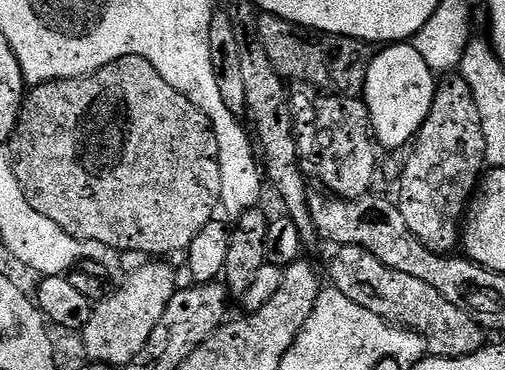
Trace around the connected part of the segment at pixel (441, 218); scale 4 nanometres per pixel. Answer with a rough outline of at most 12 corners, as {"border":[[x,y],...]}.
{"border":[[437,85],[396,206],[449,254],[487,168],[473,85]]}

